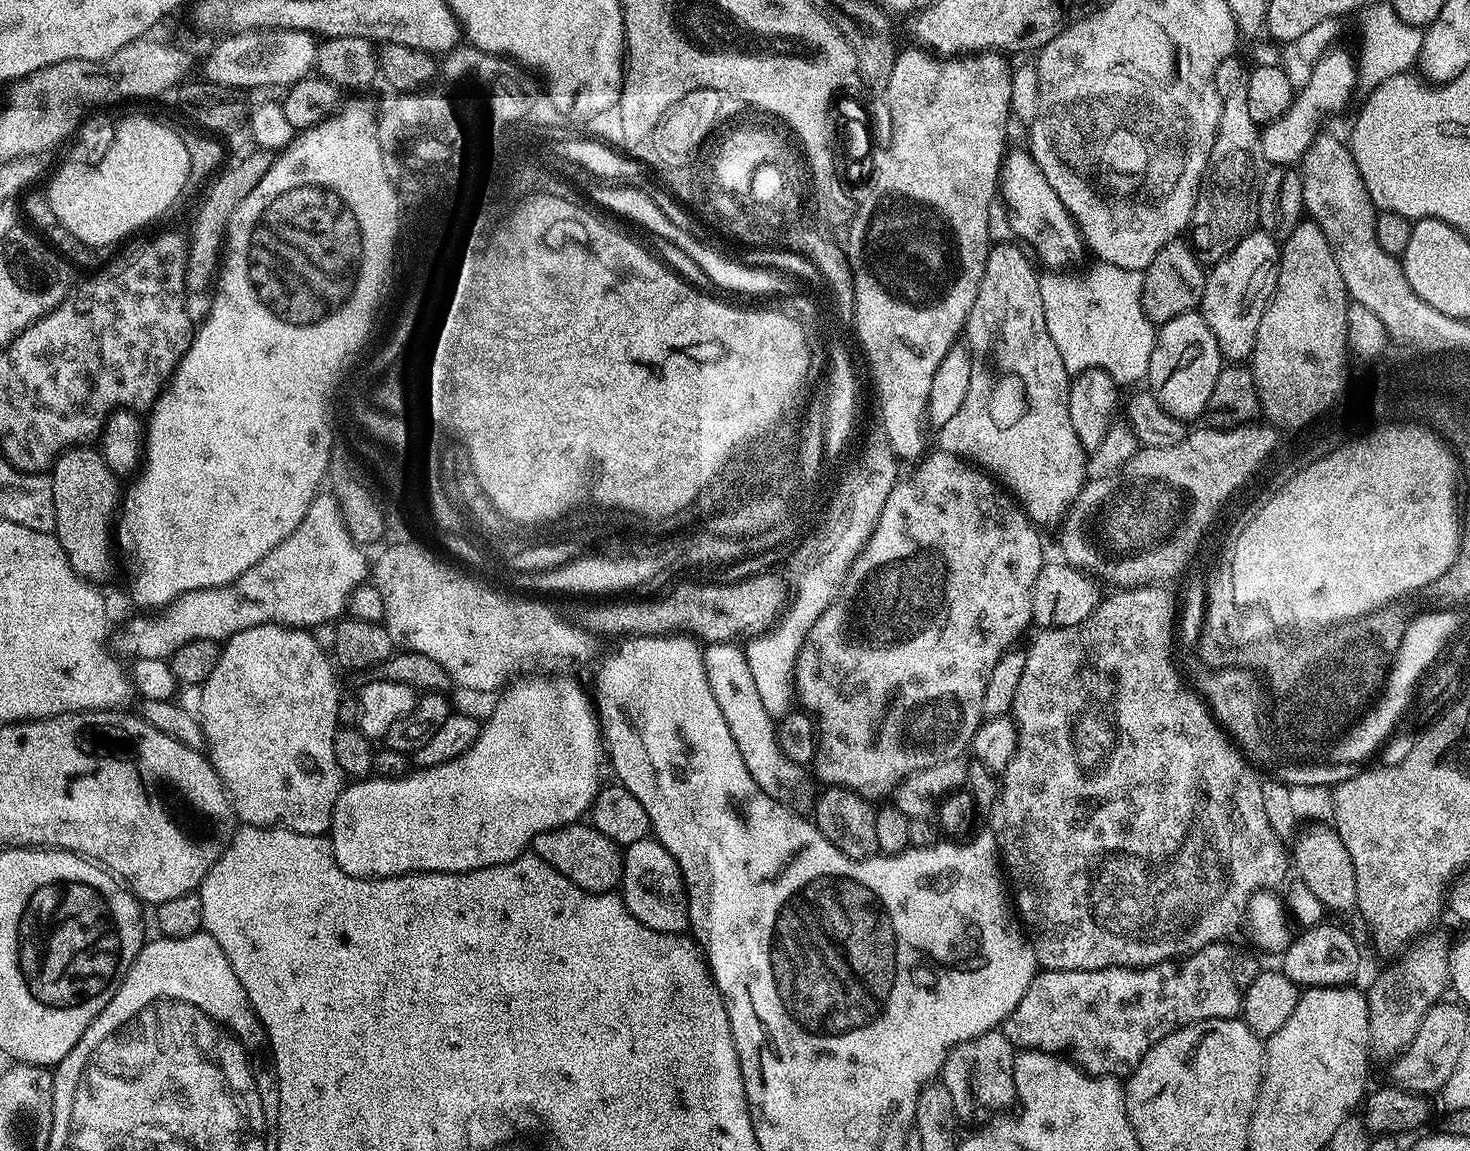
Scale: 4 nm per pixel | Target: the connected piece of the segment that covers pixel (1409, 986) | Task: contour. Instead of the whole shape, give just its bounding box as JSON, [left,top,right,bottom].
[1367,934,1450,1059]

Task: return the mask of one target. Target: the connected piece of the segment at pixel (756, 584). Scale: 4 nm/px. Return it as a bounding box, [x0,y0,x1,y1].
[586,570,790,645]

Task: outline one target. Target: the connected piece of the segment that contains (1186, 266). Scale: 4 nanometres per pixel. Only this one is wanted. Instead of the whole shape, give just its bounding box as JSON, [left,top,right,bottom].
[1142,238,1206,326]

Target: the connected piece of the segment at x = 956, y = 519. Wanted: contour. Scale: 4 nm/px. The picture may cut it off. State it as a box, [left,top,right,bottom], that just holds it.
[795,450,1046,802]

